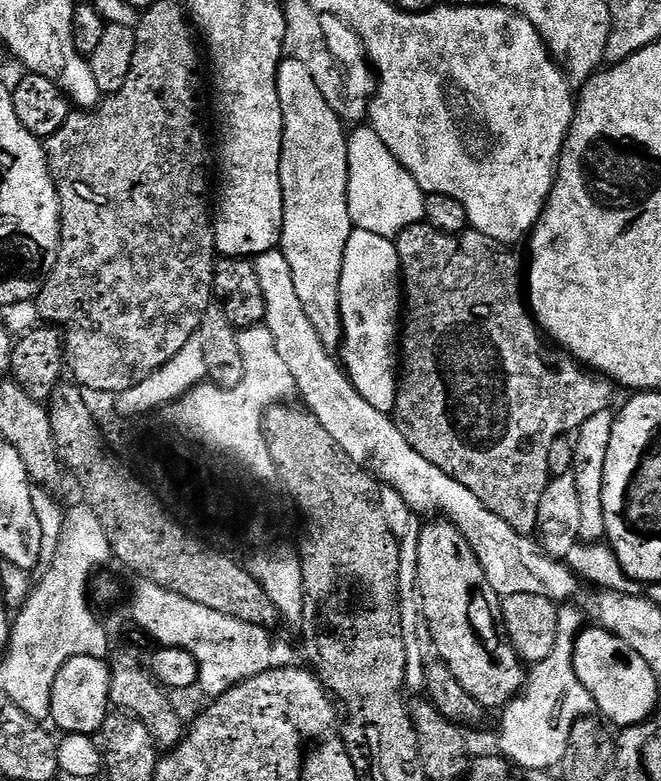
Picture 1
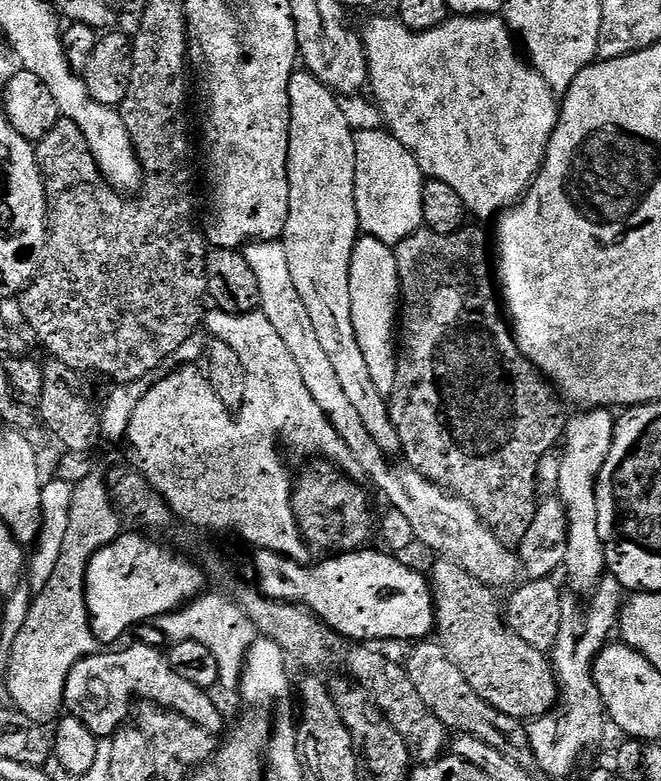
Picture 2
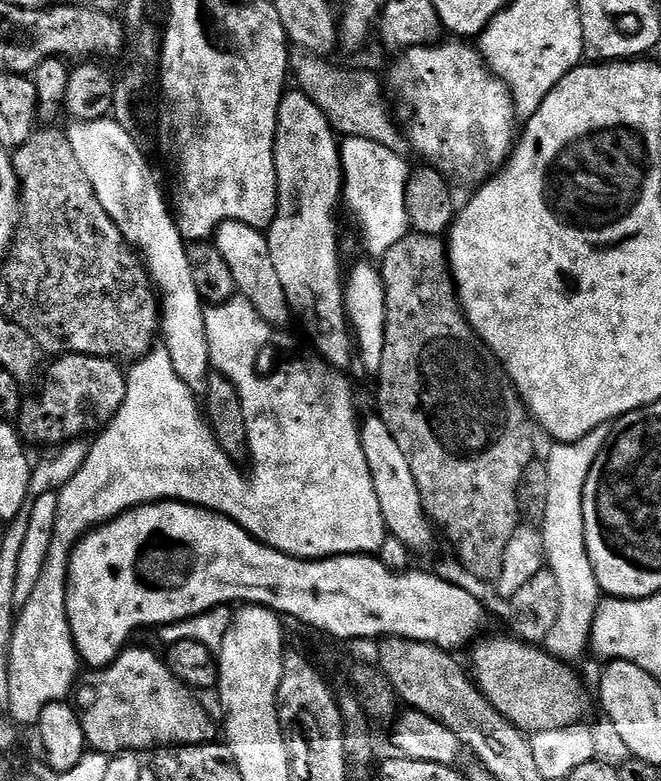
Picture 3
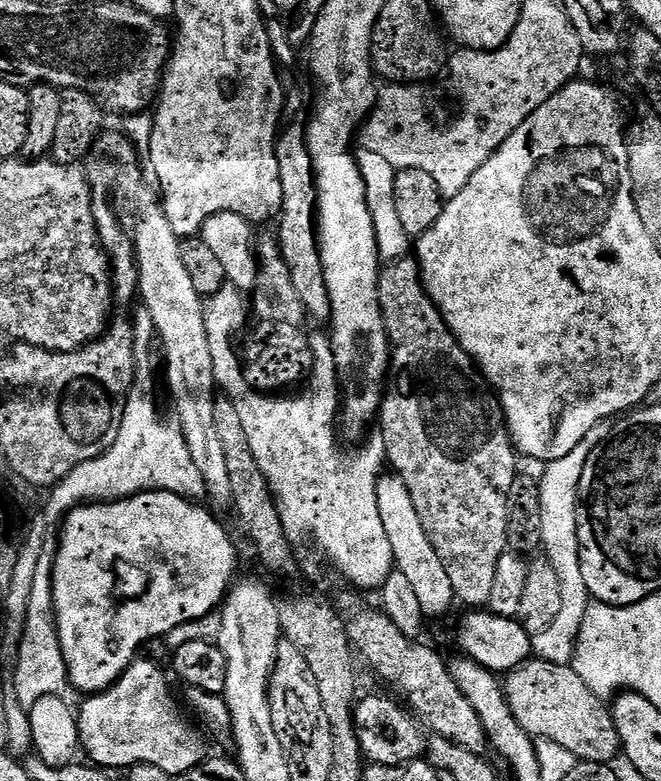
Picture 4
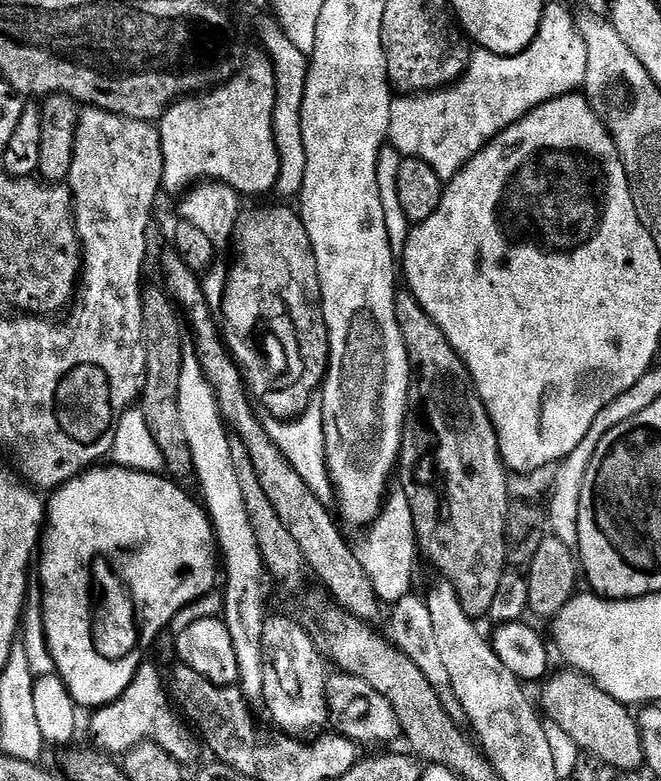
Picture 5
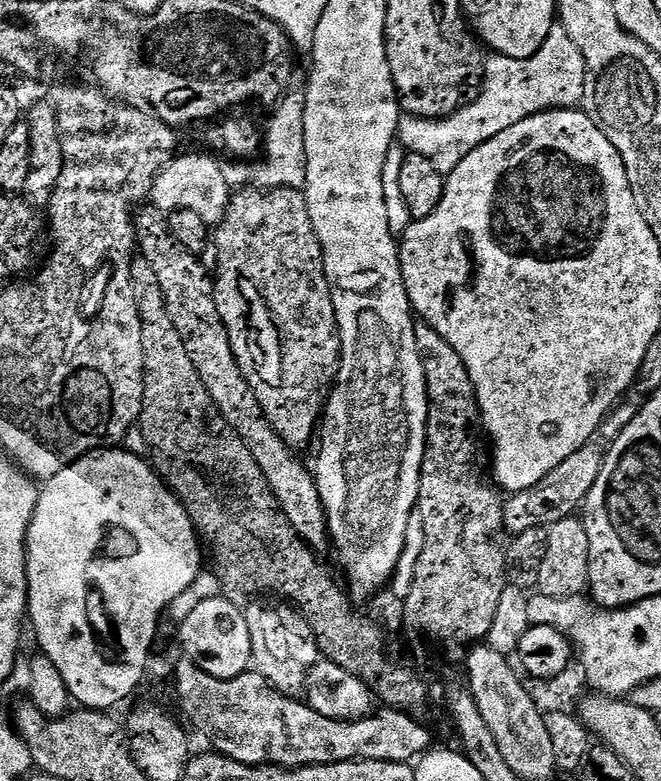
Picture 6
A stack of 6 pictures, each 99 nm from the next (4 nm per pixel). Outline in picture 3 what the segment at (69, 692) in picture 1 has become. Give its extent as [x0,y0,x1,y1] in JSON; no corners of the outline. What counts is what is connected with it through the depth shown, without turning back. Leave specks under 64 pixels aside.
[76,647,221,756]

